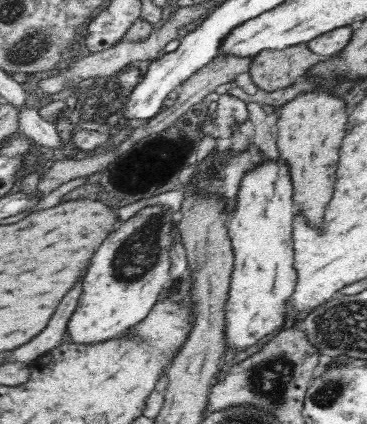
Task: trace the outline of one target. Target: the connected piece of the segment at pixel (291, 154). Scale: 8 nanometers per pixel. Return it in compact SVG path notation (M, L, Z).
M317 88L311 93L297 95L290 102L270 110L280 158L291 166L295 190L293 200L301 204L301 212L307 216L311 226L319 226L323 222L325 206L333 196L339 148L347 126L345 108L345 102L337 94L329 94L329 90Z

